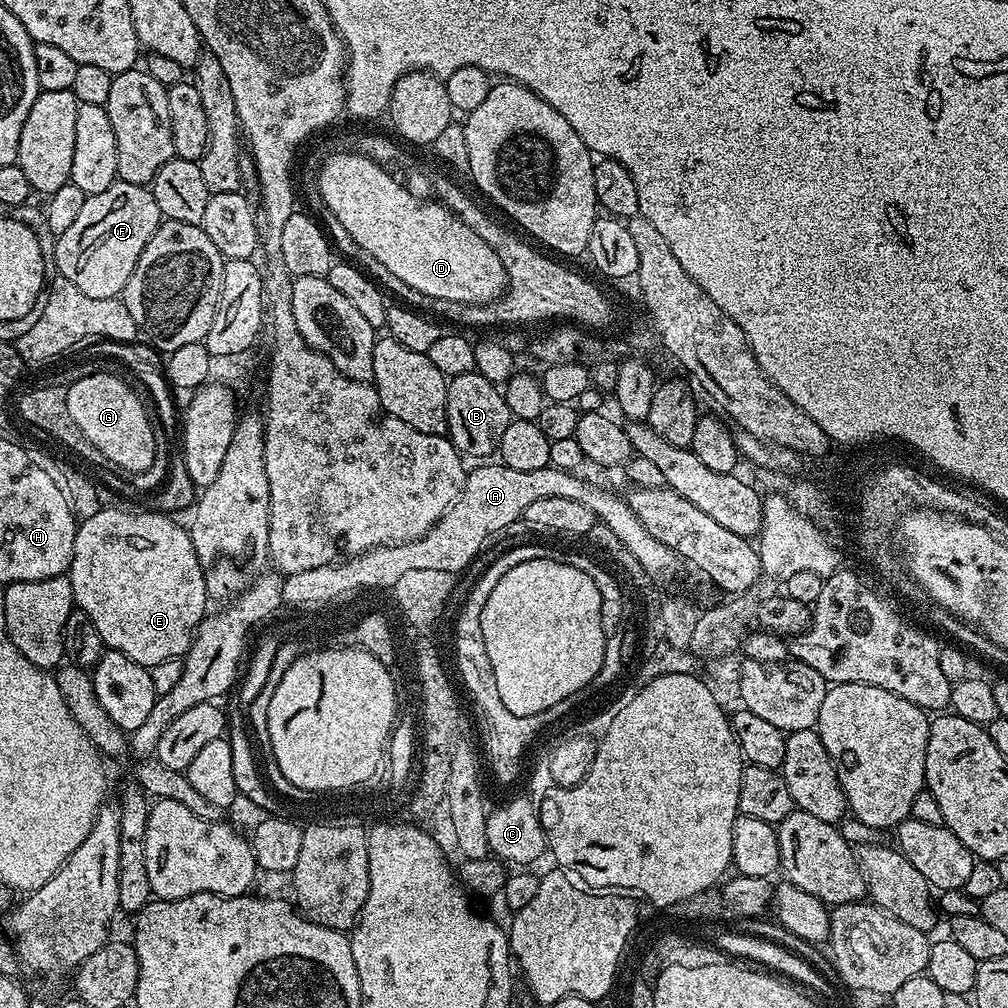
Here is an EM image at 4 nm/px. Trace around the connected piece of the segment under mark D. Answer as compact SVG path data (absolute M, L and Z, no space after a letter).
M335 153L320 164L318 173L323 207L329 208L334 218L342 222L346 234L354 238L357 249L363 255L365 252L373 256L394 279L401 280L406 287L429 296L429 301L449 304L490 304L505 295L508 275L498 254L494 254L494 250L490 250L490 246L478 238L475 230L461 222L443 204L411 196L395 175L374 163L369 156Z

